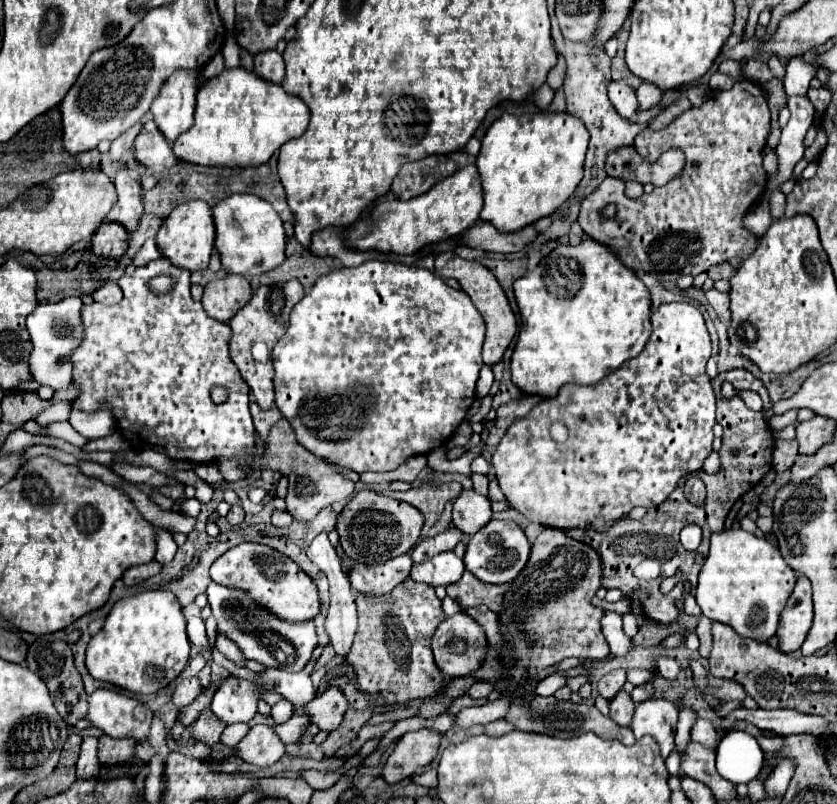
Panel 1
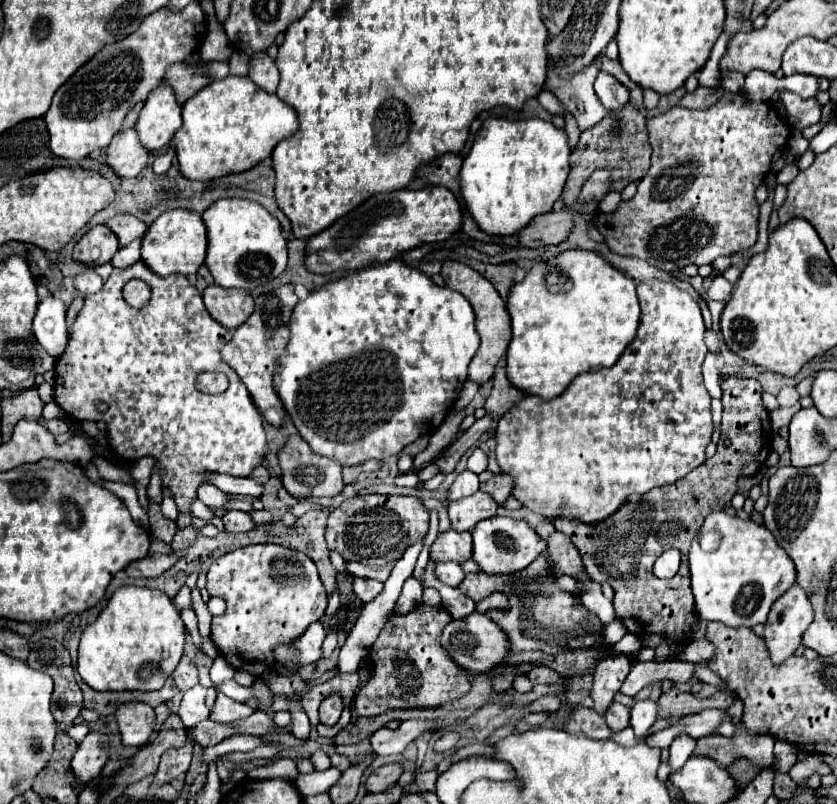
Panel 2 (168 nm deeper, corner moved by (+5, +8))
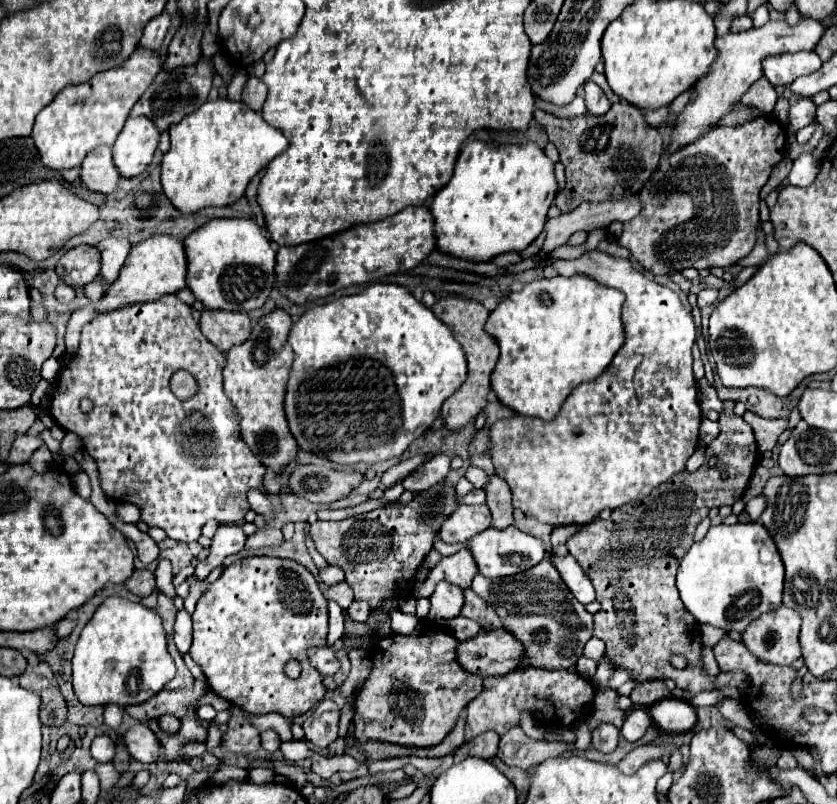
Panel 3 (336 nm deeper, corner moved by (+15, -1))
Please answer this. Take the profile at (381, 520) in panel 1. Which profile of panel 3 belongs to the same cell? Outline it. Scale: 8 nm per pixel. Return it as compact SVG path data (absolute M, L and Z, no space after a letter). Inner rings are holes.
M438 482L432 488L414 494L408 504L394 502L342 522L318 520L312 524L310 534L324 560L344 570L346 582L354 590L356 600L368 602L374 612L392 590L412 590L412 580L426 554L432 550L434 536L458 504L460 500L456 498L456 488L452 484Z

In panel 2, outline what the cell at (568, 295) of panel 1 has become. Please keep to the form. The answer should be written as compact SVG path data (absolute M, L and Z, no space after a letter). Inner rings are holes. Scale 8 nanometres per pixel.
M568 249L552 261L538 261L520 283L514 283L508 297L512 319L512 341L506 355L506 373L514 387L532 395L552 399L580 373L610 367L618 361L628 343L636 337L640 323L640 305L636 283L594 251Z

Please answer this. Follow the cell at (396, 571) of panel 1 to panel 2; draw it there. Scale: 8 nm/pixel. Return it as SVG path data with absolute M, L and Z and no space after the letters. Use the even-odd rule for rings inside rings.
M354 577L354 595L364 603L370 603L382 591L382 587L384 587L382 581L368 577Z

